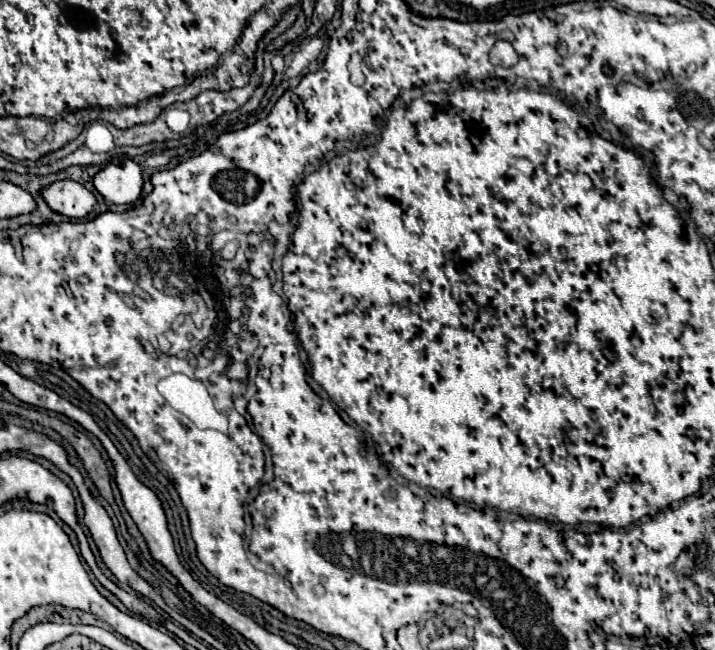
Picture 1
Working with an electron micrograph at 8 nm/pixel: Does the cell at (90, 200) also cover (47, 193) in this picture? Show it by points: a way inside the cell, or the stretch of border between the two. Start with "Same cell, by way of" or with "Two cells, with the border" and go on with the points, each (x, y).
Same cell, by way of (82, 196), (68, 196)

